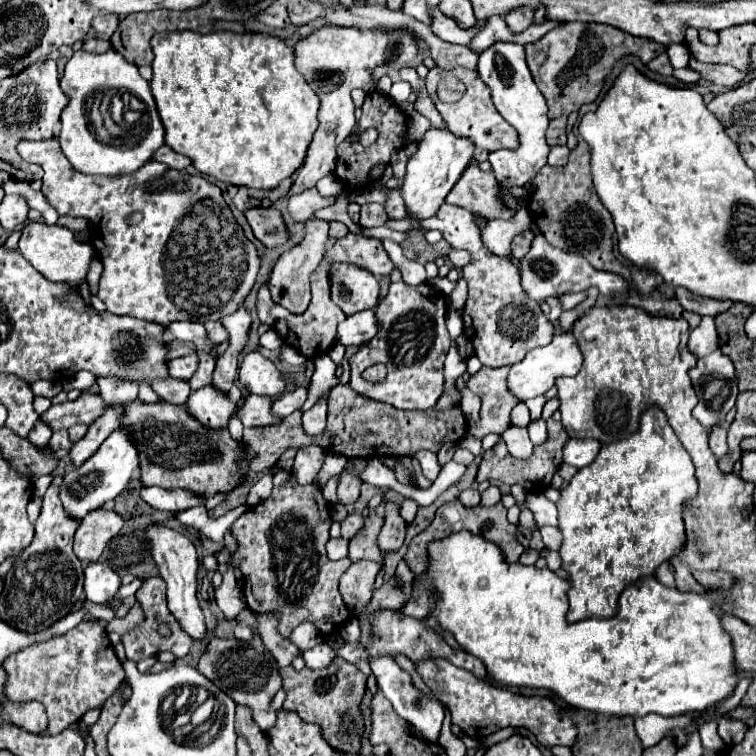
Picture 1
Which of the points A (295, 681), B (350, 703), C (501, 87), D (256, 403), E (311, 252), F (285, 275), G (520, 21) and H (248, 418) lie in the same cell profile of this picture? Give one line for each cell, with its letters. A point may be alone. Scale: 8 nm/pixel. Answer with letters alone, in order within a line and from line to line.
A B
C
D H
E F
G

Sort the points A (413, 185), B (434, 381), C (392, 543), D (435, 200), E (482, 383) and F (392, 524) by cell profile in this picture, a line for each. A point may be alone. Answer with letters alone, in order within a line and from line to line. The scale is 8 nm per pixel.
A D
B
C F
E

